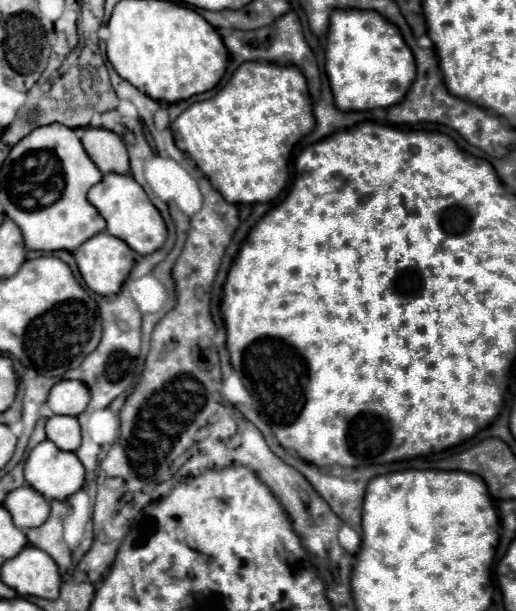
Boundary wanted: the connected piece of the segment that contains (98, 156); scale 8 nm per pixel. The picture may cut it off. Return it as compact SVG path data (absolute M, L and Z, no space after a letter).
M80 127L76 129L88 157L96 167L106 173L126 173L128 171L128 151L120 135L102 127Z

